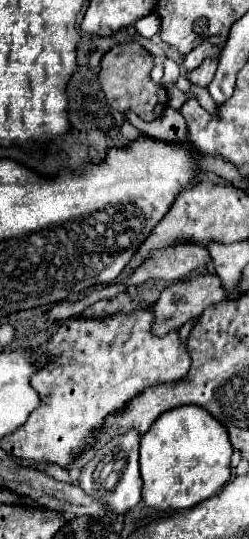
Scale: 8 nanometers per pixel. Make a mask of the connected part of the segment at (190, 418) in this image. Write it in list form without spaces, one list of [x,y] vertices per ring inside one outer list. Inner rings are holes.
[[[183,405],[161,415],[141,437],[143,501],[149,509],[169,513],[193,507],[215,495],[231,477],[231,441],[227,429],[199,407]]]

